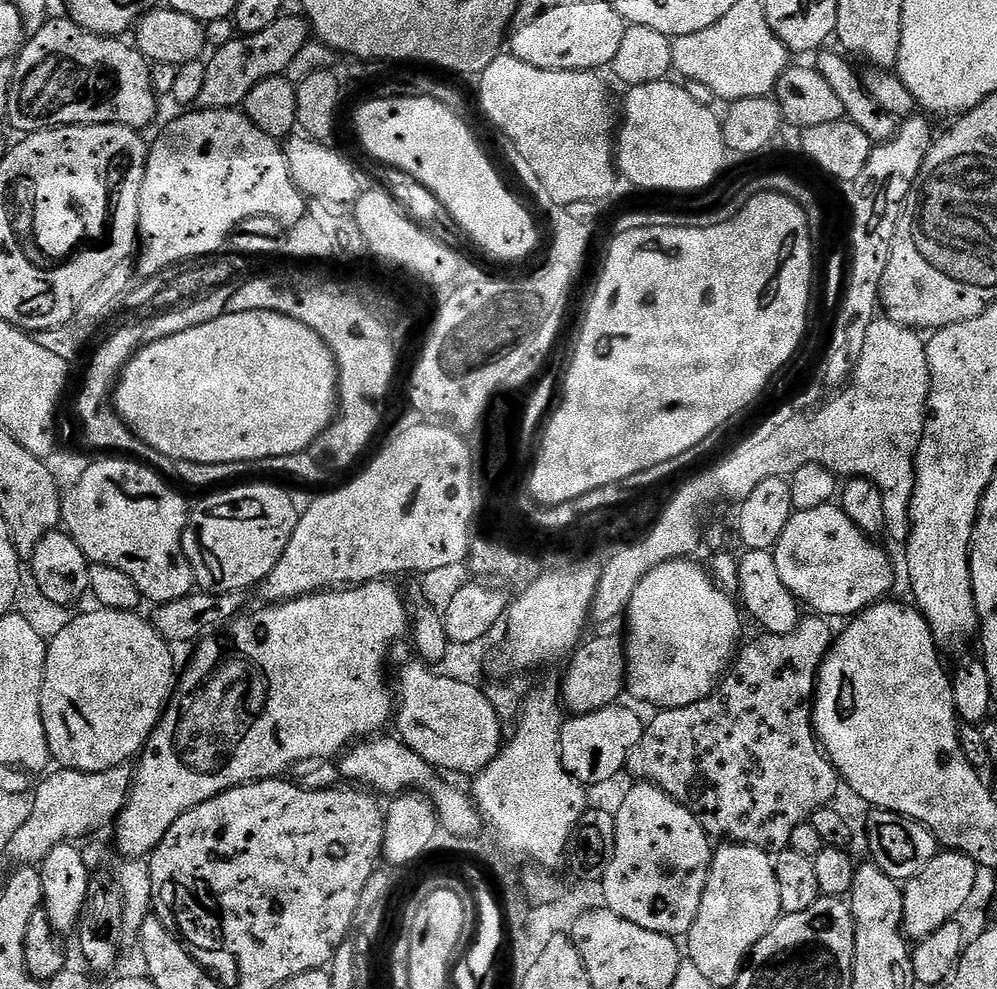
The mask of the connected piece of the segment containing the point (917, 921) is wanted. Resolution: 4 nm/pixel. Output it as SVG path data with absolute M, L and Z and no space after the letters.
M940 850L920 873L903 885L904 935L909 941L925 940L938 926L946 926L946 922L957 919L959 912L965 911L977 867L966 854Z

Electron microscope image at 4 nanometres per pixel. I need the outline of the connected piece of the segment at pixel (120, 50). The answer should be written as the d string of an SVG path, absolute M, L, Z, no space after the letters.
M70 18L64 20L49 19L38 29L27 37L26 43L21 47L18 55L15 57L16 73L14 74L14 82L12 89L8 95L8 119L9 125L20 131L20 134L29 132L39 132L42 128L59 128L65 124L121 124L127 128L144 130L144 127L151 122L156 116L156 103L158 97L156 91L152 89L152 70L149 61L131 43L123 44L123 39L114 36L99 36L97 32L86 30L82 26L78 26Z

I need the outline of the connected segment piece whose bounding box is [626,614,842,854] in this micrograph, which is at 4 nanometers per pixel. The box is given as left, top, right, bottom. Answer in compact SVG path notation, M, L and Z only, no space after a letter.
M808 614L801 619L799 626L796 627L794 632L790 634L774 634L773 636L767 634L760 634L760 637L757 640L752 640L743 645L737 651L726 675L721 679L720 683L717 684L716 689L708 695L706 698L702 698L698 702L694 702L690 706L682 706L681 708L665 708L663 710L657 711L655 713L656 717L651 721L650 719L645 723L644 733L642 734L642 738L638 742L638 746L634 746L634 750L630 754L630 758L628 759L628 763L626 765L626 772L640 782L651 782L656 785L656 787L660 788L666 794L670 794L670 798L674 798L679 804L682 806L686 806L689 808L695 816L699 816L700 824L704 827L705 832L708 833L709 837L717 838L716 836L724 836L720 838L727 838L733 844L749 844L750 846L754 846L755 848L760 848L763 852L767 852L769 854L779 854L785 849L788 848L788 843L790 842L790 834L794 834L794 830L798 828L798 826L802 826L803 824L809 823L811 821L812 815L819 808L829 807L833 803L832 799L836 796L836 791L839 788L842 788L842 781L840 779L840 775L837 774L836 768L832 765L828 760L827 754L824 752L824 749L820 747L819 740L816 739L816 729L812 726L812 706L814 703L814 697L816 694L816 677L820 671L820 665L824 663L824 659L828 656L828 651L832 648L832 642L834 639L834 631L832 632L832 628L827 619L819 614Z

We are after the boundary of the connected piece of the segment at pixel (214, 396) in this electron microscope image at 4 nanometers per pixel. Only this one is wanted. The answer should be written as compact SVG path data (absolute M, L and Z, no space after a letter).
M226 311L223 316L216 318L212 322L207 322L206 325L196 326L192 329L184 330L182 333L174 334L172 337L162 338L161 341L156 341L153 344L145 344L139 351L133 355L132 359L124 365L124 371L118 377L118 383L114 388L114 411L134 437L139 437L142 443L146 446L153 447L154 450L162 455L168 455L174 461L190 462L191 464L237 464L238 462L250 462L251 460L267 460L271 456L293 456L299 452L308 452L312 445L327 428L332 425L333 420L338 415L338 401L340 399L340 370L336 366L336 360L332 356L332 351L326 346L324 339L314 330L310 330L300 320L295 320L289 316L283 316L277 312L230 312Z

